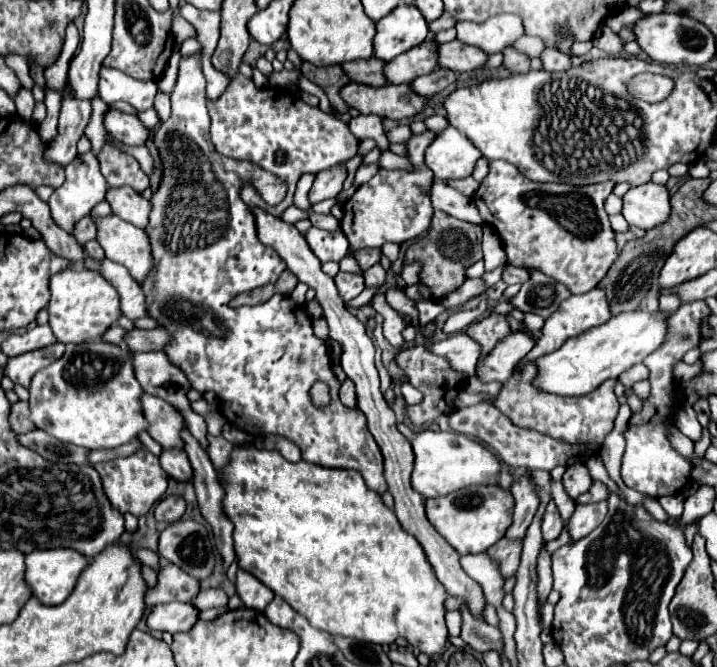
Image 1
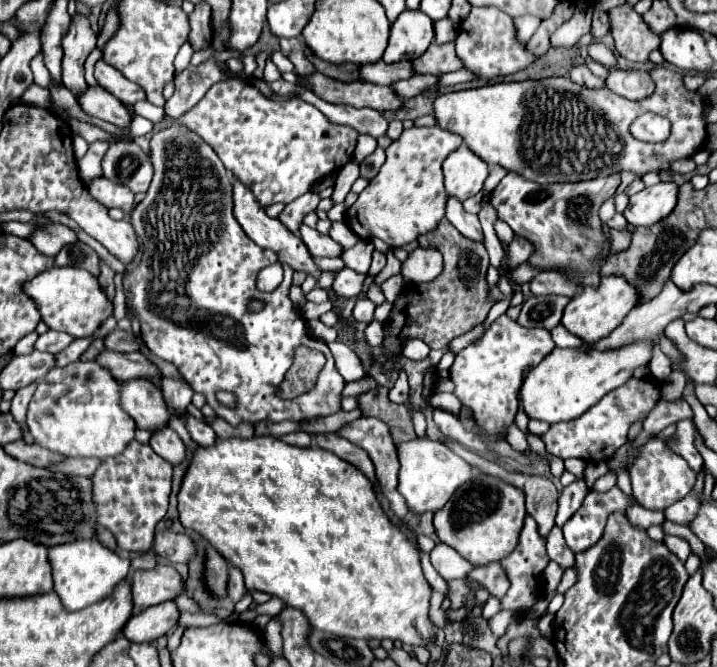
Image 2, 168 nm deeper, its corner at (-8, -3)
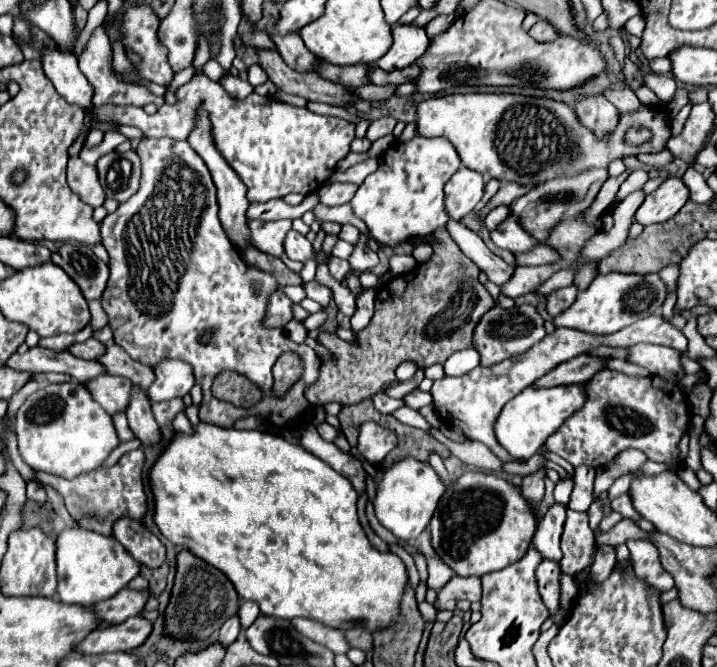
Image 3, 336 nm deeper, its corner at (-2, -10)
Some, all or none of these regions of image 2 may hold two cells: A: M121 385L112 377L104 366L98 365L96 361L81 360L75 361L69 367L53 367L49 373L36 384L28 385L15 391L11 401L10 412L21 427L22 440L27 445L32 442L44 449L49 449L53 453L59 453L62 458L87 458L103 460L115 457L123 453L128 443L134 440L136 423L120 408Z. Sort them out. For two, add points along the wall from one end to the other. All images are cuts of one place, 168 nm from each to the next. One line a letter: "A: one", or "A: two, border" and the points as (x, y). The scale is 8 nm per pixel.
A: two, border (36, 384), (33, 395), (26, 407), (26, 428), (33, 441)

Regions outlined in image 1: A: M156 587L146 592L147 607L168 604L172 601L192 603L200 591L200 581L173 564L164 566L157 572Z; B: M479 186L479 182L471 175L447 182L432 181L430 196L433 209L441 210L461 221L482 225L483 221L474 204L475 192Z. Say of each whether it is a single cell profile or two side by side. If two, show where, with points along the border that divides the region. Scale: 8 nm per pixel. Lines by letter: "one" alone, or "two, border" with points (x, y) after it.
A: one
B: two, border (447, 182), (451, 187), (473, 198)

